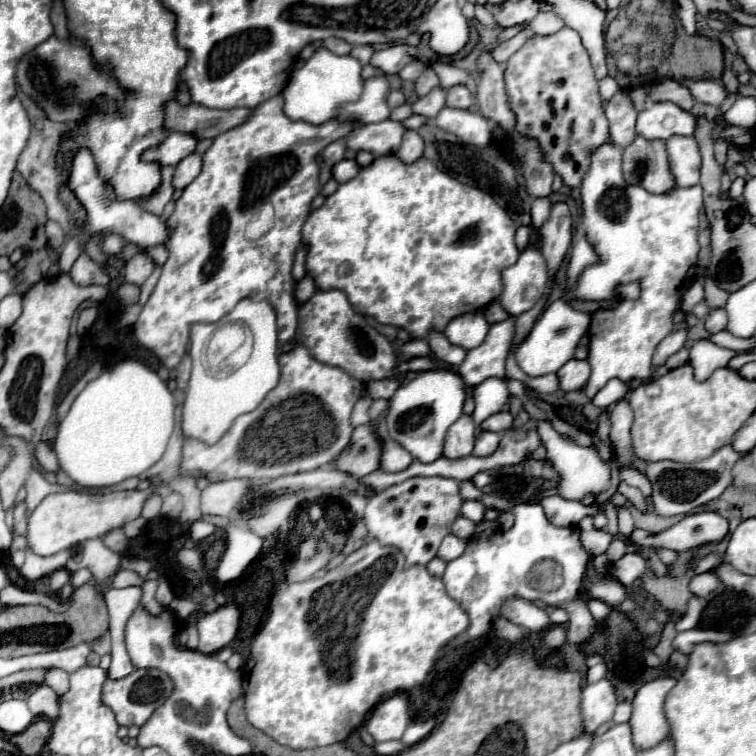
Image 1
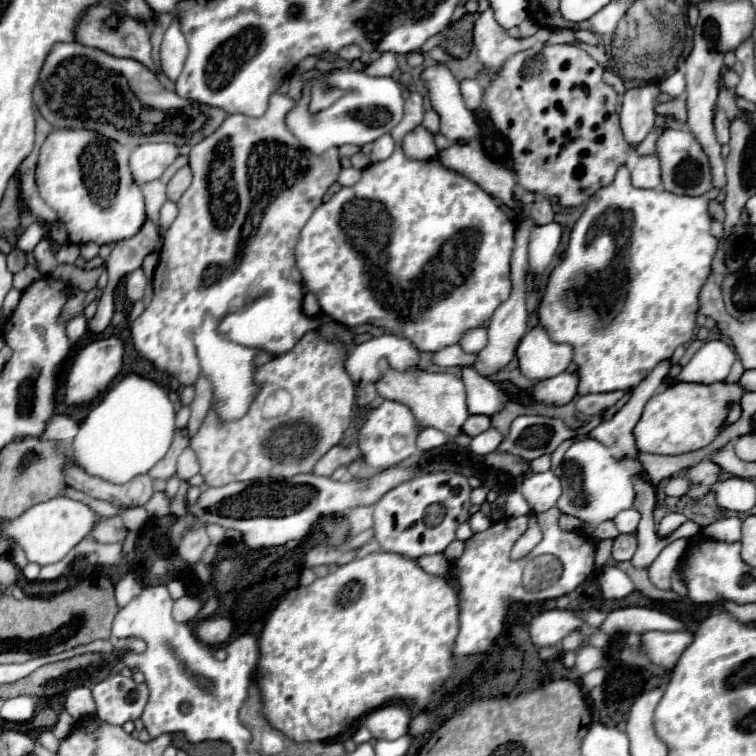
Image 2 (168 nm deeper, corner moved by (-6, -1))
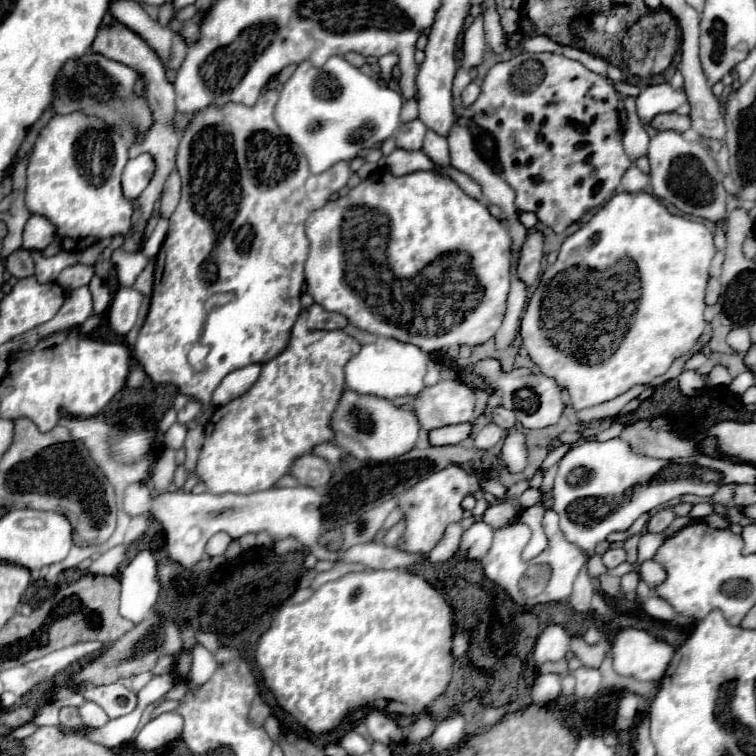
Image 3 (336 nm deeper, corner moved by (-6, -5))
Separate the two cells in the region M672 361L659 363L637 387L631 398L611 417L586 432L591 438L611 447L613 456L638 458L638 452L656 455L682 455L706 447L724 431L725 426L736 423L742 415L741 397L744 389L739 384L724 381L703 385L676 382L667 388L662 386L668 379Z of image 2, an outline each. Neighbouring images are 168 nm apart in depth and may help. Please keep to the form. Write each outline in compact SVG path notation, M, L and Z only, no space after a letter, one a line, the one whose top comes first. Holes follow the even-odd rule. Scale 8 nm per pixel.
M666 360L659 363L650 375L647 375L637 387L632 389L631 398L611 417L611 419L603 420L597 427L586 432L585 438L591 438L599 441L599 443L611 447L613 450L613 456L620 458L629 456L631 458L638 458L638 449L635 445L635 439L633 435L635 424L639 422L641 415L643 414L645 404L648 403L649 399L656 395L658 391L663 387L662 383L665 379L668 379L670 373L672 361Z
M724 381L703 385L700 383L676 382L667 388L662 387L645 404L639 422L635 424L633 435L638 452L656 455L682 455L706 447L724 431L725 426L736 423L742 415L741 397L744 389L739 384L728 384Z

